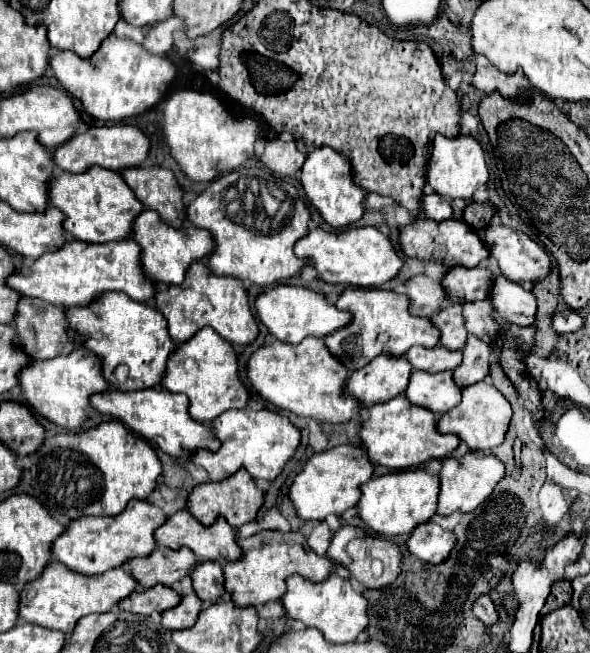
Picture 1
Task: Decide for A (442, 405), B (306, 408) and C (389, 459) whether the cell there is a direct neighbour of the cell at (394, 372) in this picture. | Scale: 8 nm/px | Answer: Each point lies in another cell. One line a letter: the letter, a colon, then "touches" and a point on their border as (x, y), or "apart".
A: touches (407, 382)
B: touches (350, 395)
C: touches (383, 402)

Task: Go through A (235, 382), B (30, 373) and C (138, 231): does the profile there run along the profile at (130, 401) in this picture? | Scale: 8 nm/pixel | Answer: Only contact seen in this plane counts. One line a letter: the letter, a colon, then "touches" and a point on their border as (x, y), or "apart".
A: touches (187, 403)
B: touches (94, 393)
C: apart

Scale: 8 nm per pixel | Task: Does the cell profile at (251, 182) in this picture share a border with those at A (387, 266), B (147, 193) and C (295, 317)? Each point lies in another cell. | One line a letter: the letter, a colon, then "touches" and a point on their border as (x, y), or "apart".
A: touches (294, 245)
B: touches (185, 214)
C: touches (277, 283)

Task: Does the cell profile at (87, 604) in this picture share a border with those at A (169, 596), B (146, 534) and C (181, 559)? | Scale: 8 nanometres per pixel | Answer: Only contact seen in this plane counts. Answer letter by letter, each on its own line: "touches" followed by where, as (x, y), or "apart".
A: touches (126, 596)
B: touches (84, 574)
C: touches (131, 576)

